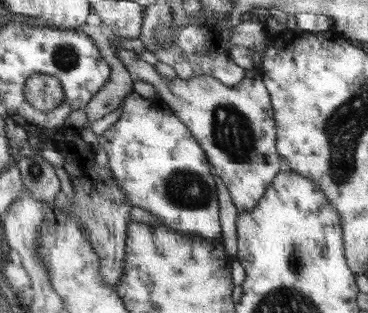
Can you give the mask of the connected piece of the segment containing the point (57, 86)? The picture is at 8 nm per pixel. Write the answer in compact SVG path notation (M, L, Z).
M31 74L25 82L25 99L36 110L48 112L58 108L65 99L64 89L56 76Z

